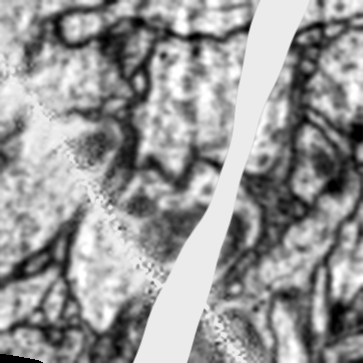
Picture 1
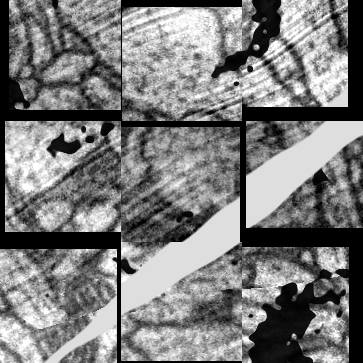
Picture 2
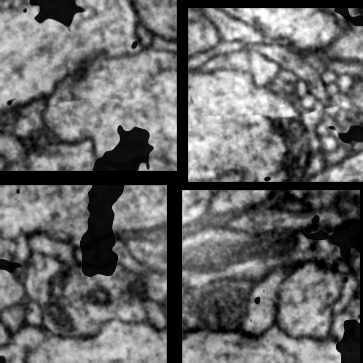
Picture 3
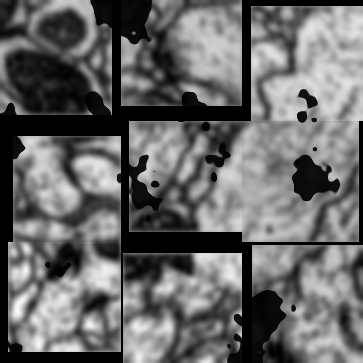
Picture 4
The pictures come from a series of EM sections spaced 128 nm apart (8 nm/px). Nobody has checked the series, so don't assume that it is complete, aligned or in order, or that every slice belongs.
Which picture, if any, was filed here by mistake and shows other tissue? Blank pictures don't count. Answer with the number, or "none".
4

